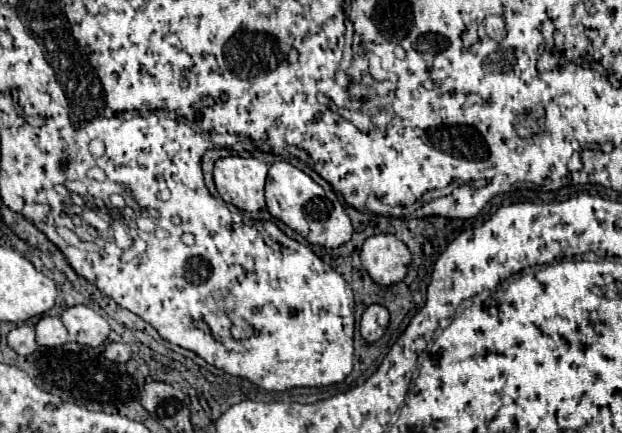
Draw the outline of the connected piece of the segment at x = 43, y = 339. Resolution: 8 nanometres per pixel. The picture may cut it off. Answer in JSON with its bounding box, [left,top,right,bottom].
[34,316,68,346]

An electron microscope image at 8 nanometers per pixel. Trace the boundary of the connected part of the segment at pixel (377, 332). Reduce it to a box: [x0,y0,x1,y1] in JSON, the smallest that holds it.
[360,304,388,342]

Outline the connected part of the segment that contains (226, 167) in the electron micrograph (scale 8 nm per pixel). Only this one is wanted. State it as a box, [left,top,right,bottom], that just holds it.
[214,156,268,212]

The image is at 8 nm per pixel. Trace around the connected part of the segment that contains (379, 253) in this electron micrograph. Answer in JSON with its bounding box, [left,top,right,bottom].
[360,234,410,286]

